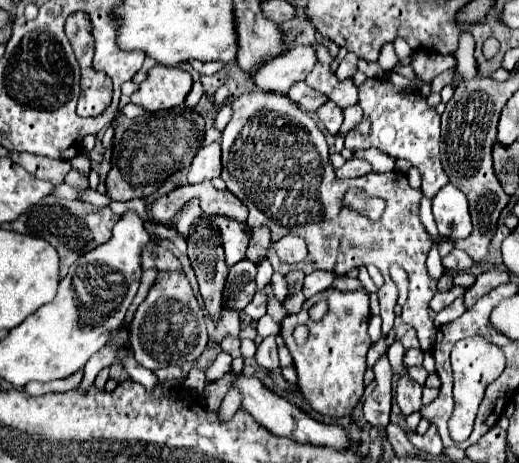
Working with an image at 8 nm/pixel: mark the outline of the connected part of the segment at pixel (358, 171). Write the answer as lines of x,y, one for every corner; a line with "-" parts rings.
350,159
340,169
336,169
336,175
340,179
346,179
346,177
362,177
362,175
366,175
370,171
372,171
372,167
370,167
368,161
364,161
364,159

